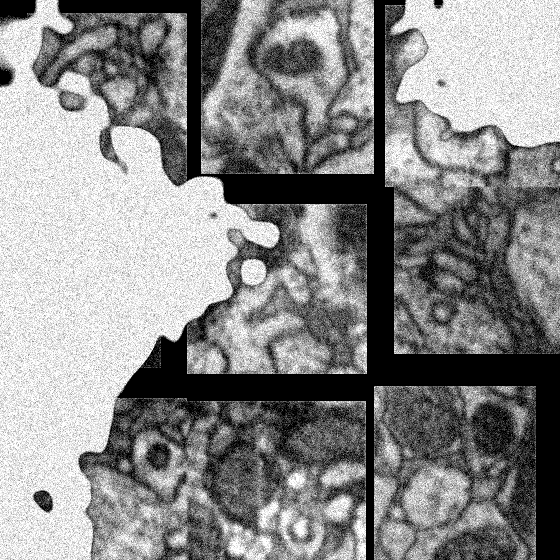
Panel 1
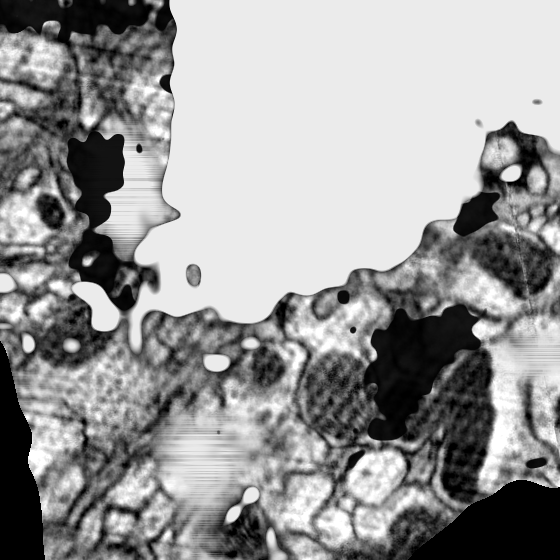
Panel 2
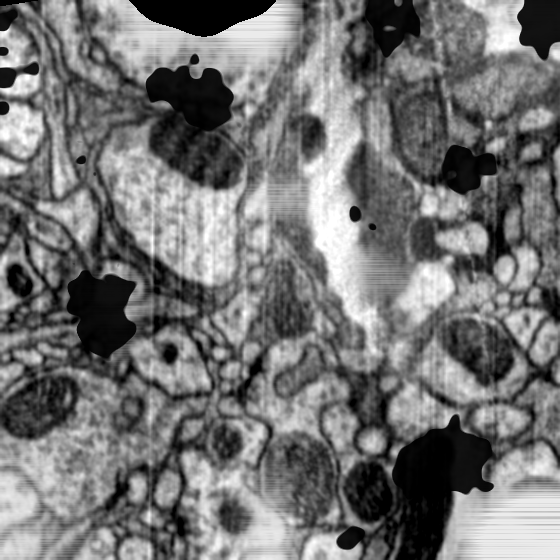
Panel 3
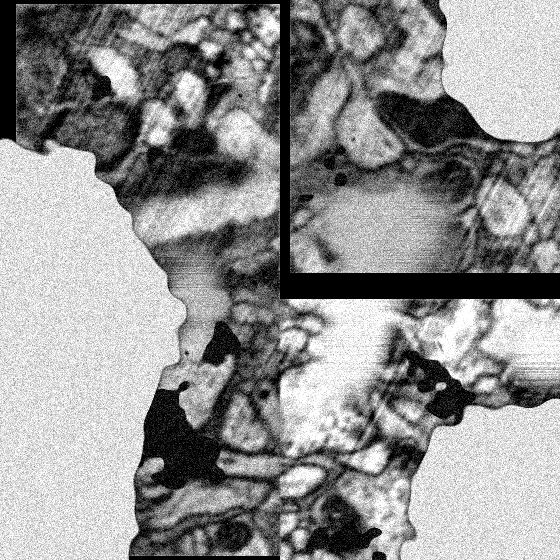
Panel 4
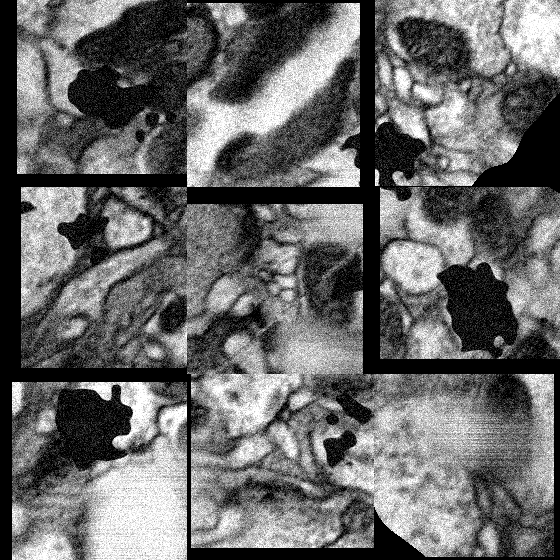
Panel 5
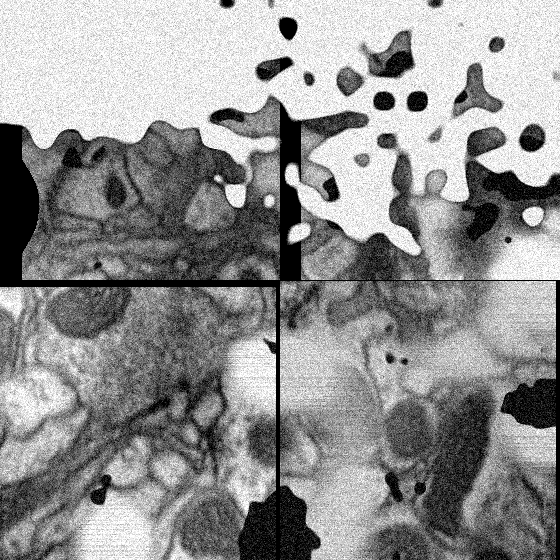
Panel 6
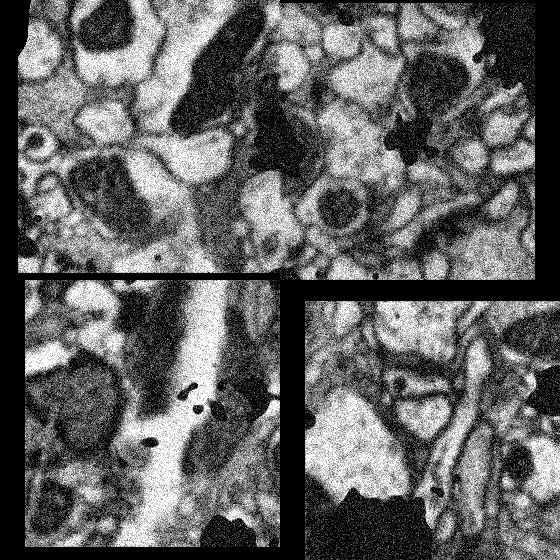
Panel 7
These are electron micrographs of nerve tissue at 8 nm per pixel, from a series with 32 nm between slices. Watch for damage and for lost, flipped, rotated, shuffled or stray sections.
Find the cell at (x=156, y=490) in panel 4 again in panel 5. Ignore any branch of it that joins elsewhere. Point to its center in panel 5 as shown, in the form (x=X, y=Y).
(x=67, y=329)

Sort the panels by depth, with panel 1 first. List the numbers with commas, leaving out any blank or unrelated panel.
1, 6, 3, 2, 5, 7, 4

